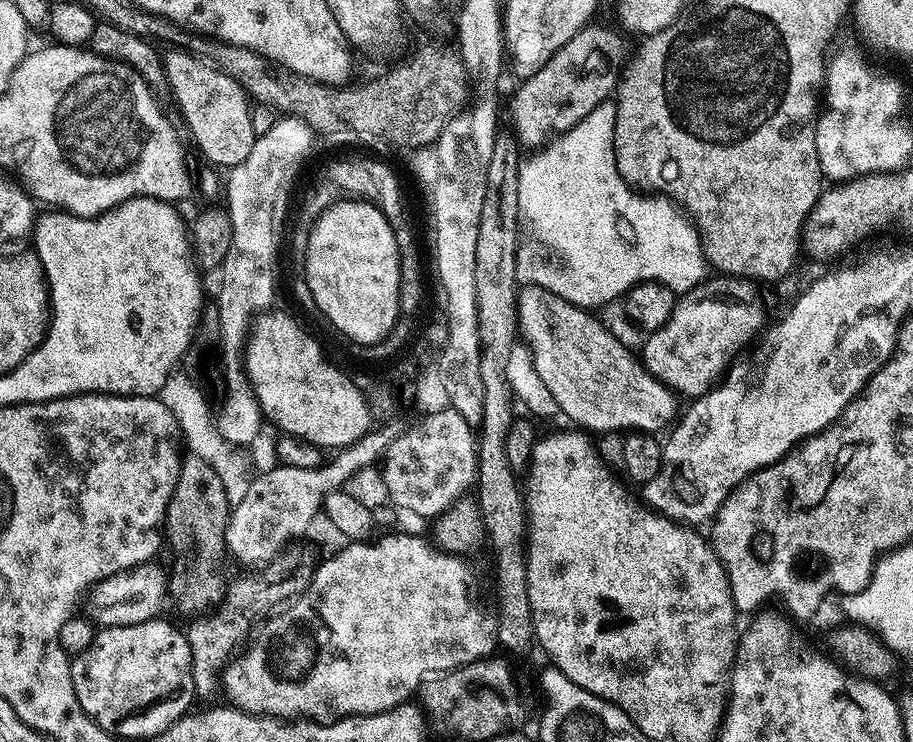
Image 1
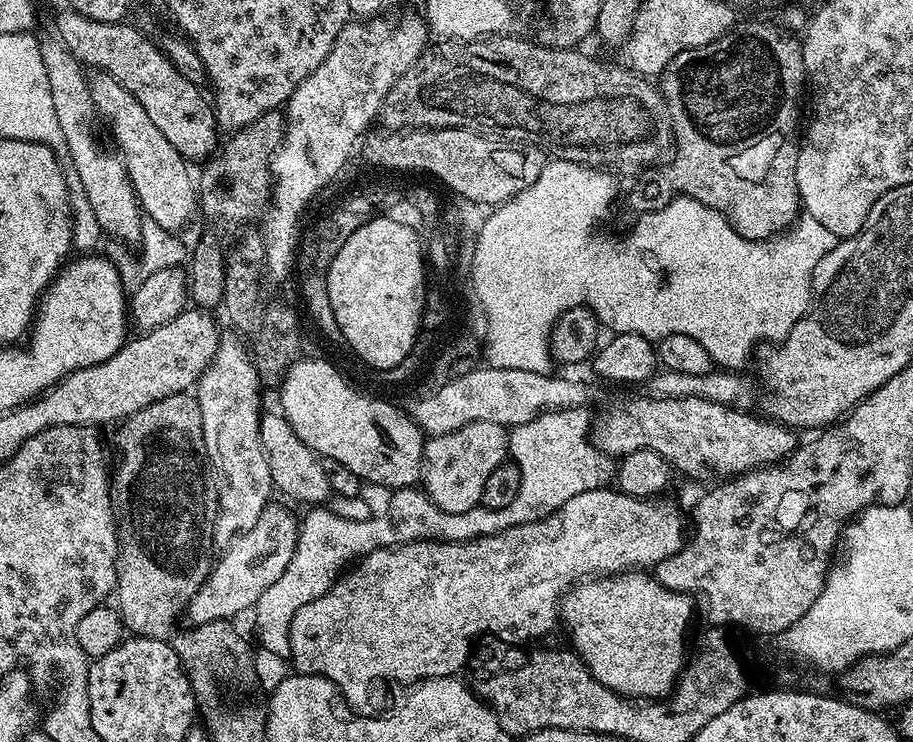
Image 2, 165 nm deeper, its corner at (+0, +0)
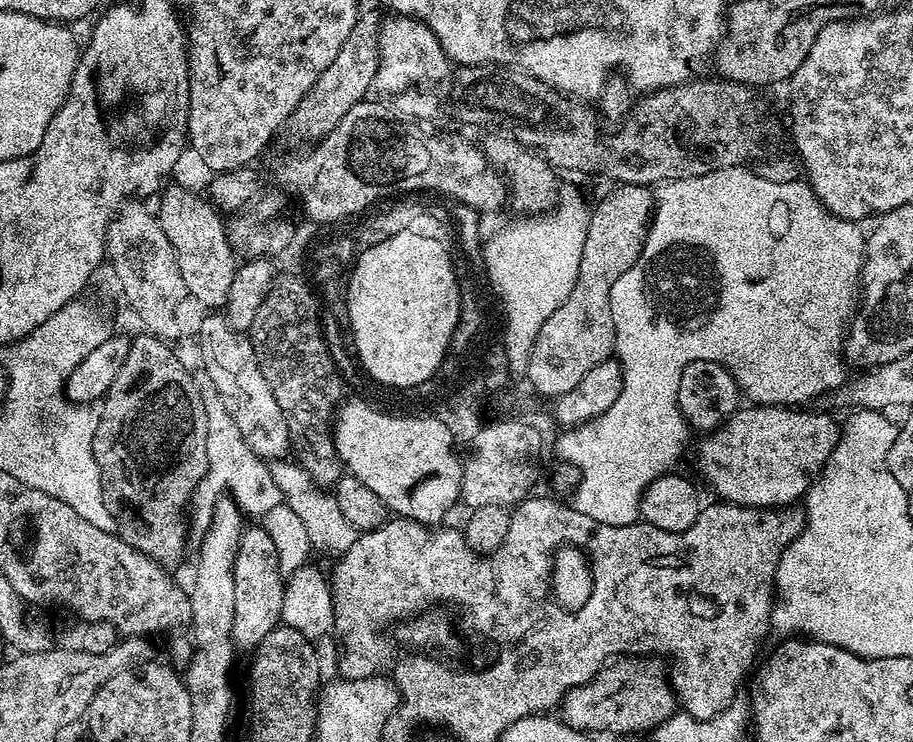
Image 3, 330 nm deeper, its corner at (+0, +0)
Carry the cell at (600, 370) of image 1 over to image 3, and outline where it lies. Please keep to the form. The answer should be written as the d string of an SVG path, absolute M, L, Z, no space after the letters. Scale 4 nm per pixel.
M747 406L737 410L731 418L720 425L715 432L705 435L700 444L700 449L696 452L696 468L700 471L700 476L717 492L721 501L729 504L741 504L743 508L778 508L781 506L792 506L797 503L796 499L803 497L808 489L816 483L818 477L823 473L825 464L828 463L830 454L834 446L840 440L842 431L839 423L835 424L824 412L804 412L808 410L793 410L788 406Z

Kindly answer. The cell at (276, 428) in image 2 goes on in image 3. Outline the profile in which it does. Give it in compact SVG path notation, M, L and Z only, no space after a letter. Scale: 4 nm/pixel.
M220 314L205 315L200 320L198 329L200 329L200 360L204 363L201 364L202 370L210 376L211 382L214 382L214 386L217 387L218 394L231 409L233 417L237 420L242 438L245 439L246 446L261 461L271 462L285 459L292 447L290 434L286 430L286 418L282 418L282 409L278 407L278 402L274 399L274 393L270 390L269 383L262 378L258 358L254 356L251 335L248 332L235 332L228 325L227 319Z

